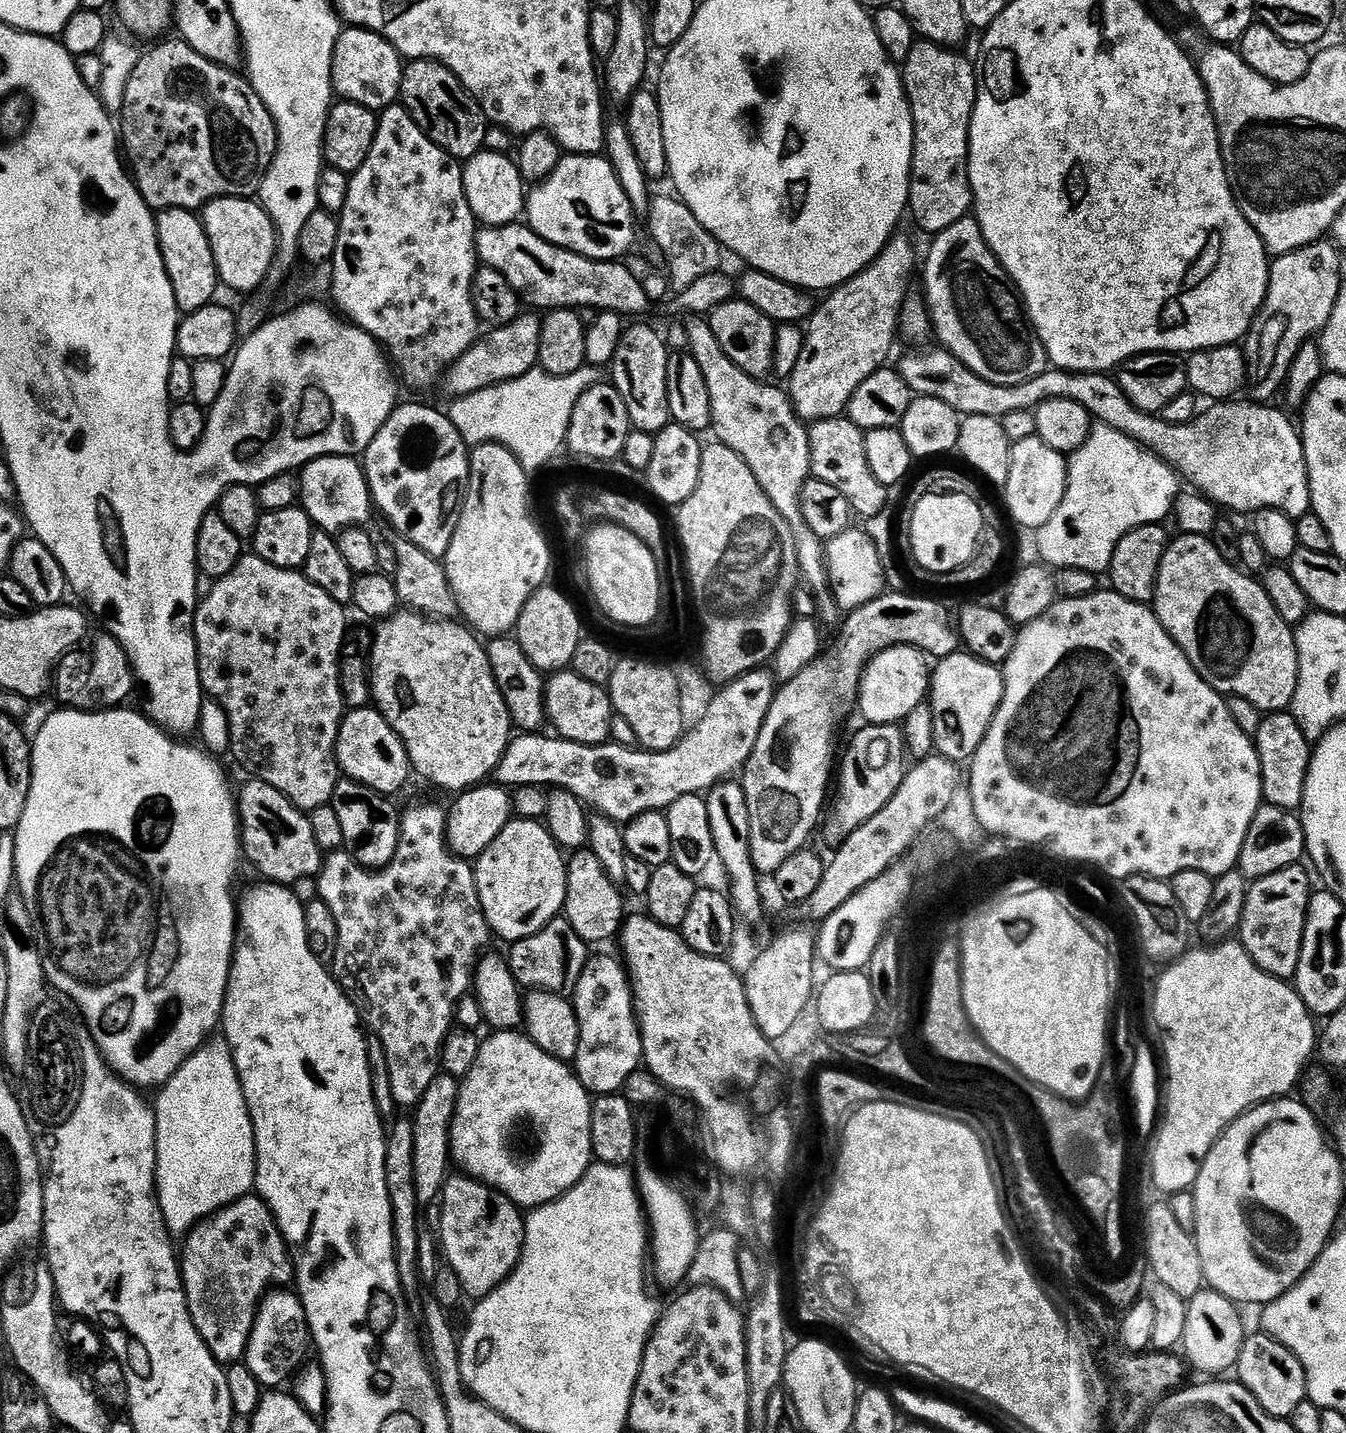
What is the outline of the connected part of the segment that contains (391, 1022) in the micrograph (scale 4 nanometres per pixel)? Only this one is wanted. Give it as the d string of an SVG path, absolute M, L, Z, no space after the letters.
M416 804L409 812L406 812L406 823L400 834L400 845L396 851L396 858L392 860L387 868L379 870L367 868L360 864L351 851L341 850L327 853L324 867L321 868L318 879L315 881L319 899L330 906L334 914L334 920L338 922L338 942L334 959L330 964L330 971L336 978L337 984L348 993L357 1012L360 1013L363 1023L370 1029L371 1035L381 1040L385 1047L386 1061L389 1063L390 1085L393 1086L394 1102L397 1109L415 1109L430 1089L437 1075L442 1072L442 1053L444 1044L448 1041L448 1033L453 1031L456 1021L456 1008L461 998L473 991L476 978L476 965L482 959L484 947L488 944L490 927L488 919L484 917L482 902L479 898L478 886L476 885L476 869L465 857L457 856L450 843L450 812L447 807L440 804Z

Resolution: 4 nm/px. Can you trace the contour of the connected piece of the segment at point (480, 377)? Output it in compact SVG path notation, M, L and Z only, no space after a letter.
M521 314L514 322L493 327L492 332L481 335L462 358L458 358L443 373L442 385L452 398L466 396L486 390L496 384L516 379L526 374L540 362L540 326L541 317Z

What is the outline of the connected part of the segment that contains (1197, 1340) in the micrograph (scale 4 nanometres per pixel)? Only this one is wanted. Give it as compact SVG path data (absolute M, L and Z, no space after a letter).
M1211 1290L1200 1292L1187 1301L1187 1306L1186 1330L1182 1341L1182 1352L1187 1363L1191 1367L1193 1364L1200 1372L1231 1373L1240 1357L1246 1335L1244 1320L1240 1317L1241 1309L1230 1298Z

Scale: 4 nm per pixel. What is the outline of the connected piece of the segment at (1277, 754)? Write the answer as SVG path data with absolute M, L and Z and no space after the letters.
M1287 711L1273 712L1265 715L1254 743L1262 766L1264 800L1287 812L1296 812L1306 790L1306 774L1313 750L1313 745L1302 734L1302 726L1298 726L1298 722Z

